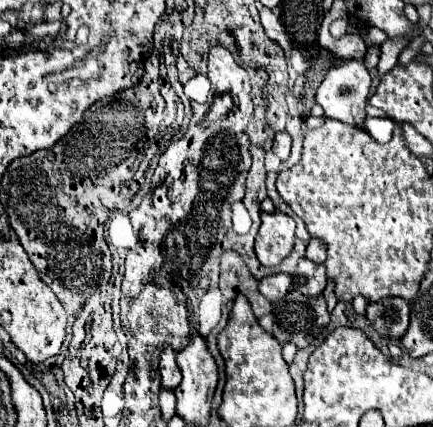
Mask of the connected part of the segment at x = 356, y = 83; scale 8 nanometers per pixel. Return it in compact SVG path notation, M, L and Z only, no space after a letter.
M348 60L328 70L316 92L316 102L324 108L324 116L336 118L350 126L362 126L368 88L370 74L364 64Z

